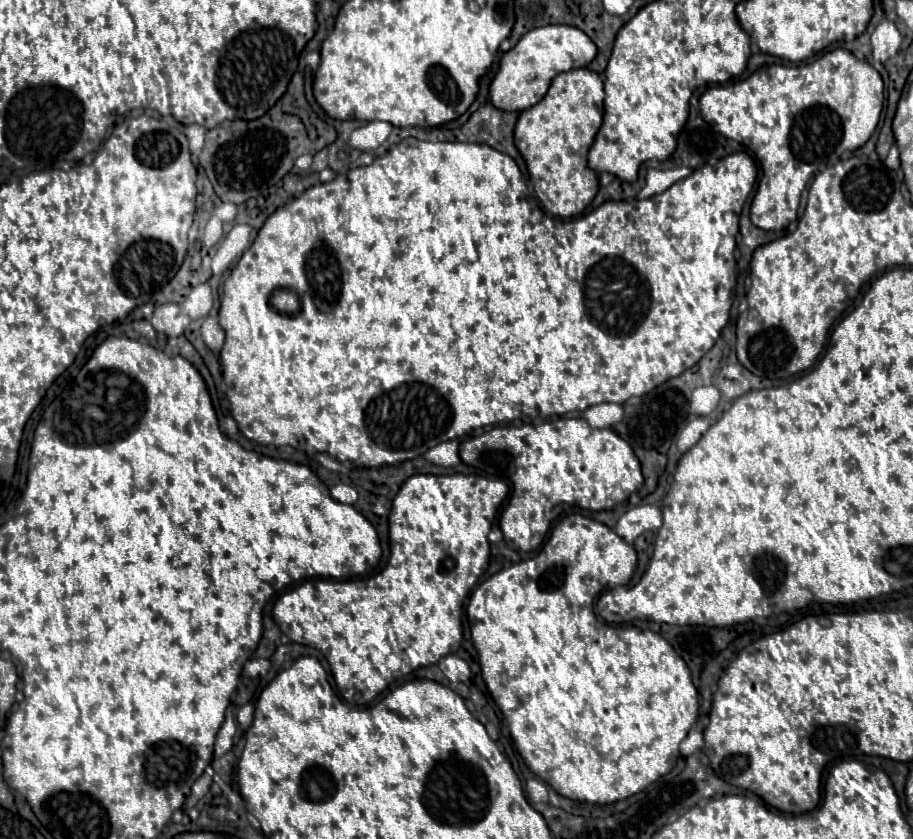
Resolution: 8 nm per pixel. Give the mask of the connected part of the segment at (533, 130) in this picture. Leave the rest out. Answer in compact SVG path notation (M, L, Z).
M572 69L558 73L548 93L530 109L522 111L514 145L526 159L528 181L546 211L568 219L580 215L598 191L598 175L588 167L588 149L602 125L604 83L596 71Z

